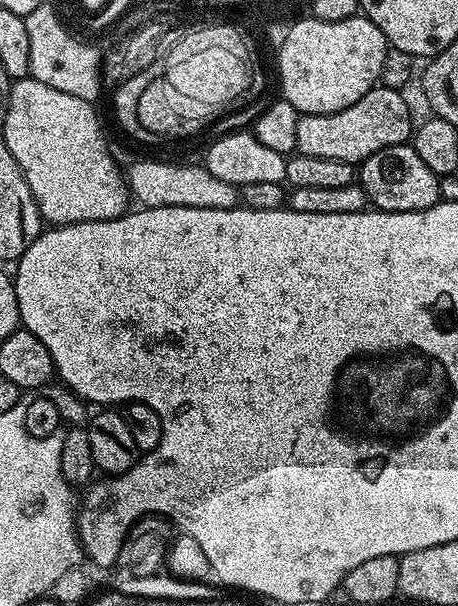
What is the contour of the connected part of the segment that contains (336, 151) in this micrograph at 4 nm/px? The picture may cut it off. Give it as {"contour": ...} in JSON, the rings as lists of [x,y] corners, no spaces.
{"contour":[[[376,85],[372,91],[365,93],[361,101],[349,105],[349,109],[341,109],[337,113],[324,115],[300,115],[297,125],[297,151],[300,155],[311,157],[333,157],[333,161],[345,161],[356,165],[364,163],[373,153],[381,153],[381,149],[389,149],[398,143],[407,143],[413,135],[411,111],[403,100],[404,92],[394,87]]]}

